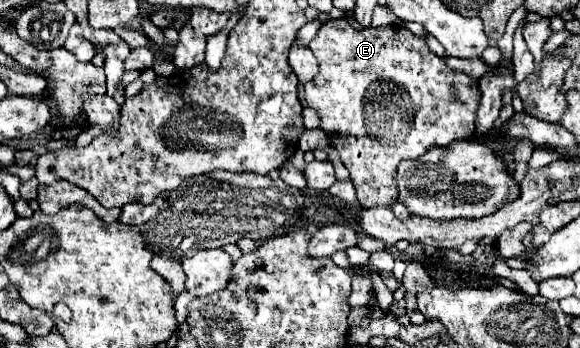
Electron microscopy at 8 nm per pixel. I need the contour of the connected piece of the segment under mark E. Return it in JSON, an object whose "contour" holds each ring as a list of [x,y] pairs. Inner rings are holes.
{"contour":[[[337,18],[337,20],[329,20],[321,26],[319,34],[309,42],[309,48],[311,52],[315,54],[317,62],[319,62],[319,74],[307,82],[303,86],[303,96],[305,96],[305,102],[317,110],[317,114],[321,116],[321,130],[329,134],[329,142],[337,148],[339,152],[339,158],[341,162],[345,164],[345,168],[349,170],[351,174],[351,180],[357,188],[357,198],[361,202],[361,206],[365,208],[371,208],[371,206],[381,206],[381,204],[387,204],[387,206],[393,206],[397,204],[397,198],[399,198],[399,190],[397,190],[397,182],[395,182],[395,174],[397,174],[397,166],[401,160],[413,160],[413,158],[419,158],[423,156],[431,146],[449,146],[453,140],[463,140],[463,138],[471,138],[473,134],[473,128],[475,128],[475,112],[477,112],[477,106],[479,106],[479,100],[481,100],[481,90],[479,90],[479,80],[473,80],[469,78],[465,72],[457,72],[457,70],[451,70],[439,56],[435,56],[429,46],[425,44],[423,38],[411,34],[407,28],[401,28],[401,26],[381,26],[381,28],[363,28],[363,30],[355,30],[345,18]],[[451,82],[459,82],[459,94],[457,90],[453,88]]]}

